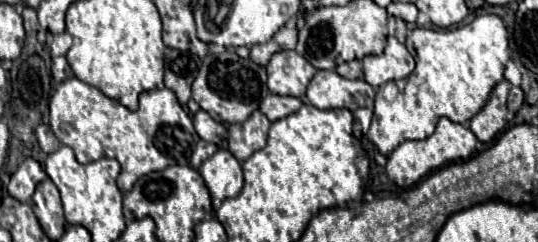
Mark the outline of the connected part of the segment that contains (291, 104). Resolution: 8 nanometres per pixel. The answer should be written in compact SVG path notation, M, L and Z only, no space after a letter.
M269 94L265 100L261 100L259 110L261 110L271 122L275 122L275 120L281 120L281 118L297 112L301 104L303 104L303 102L297 100L297 98L293 98L293 96Z

